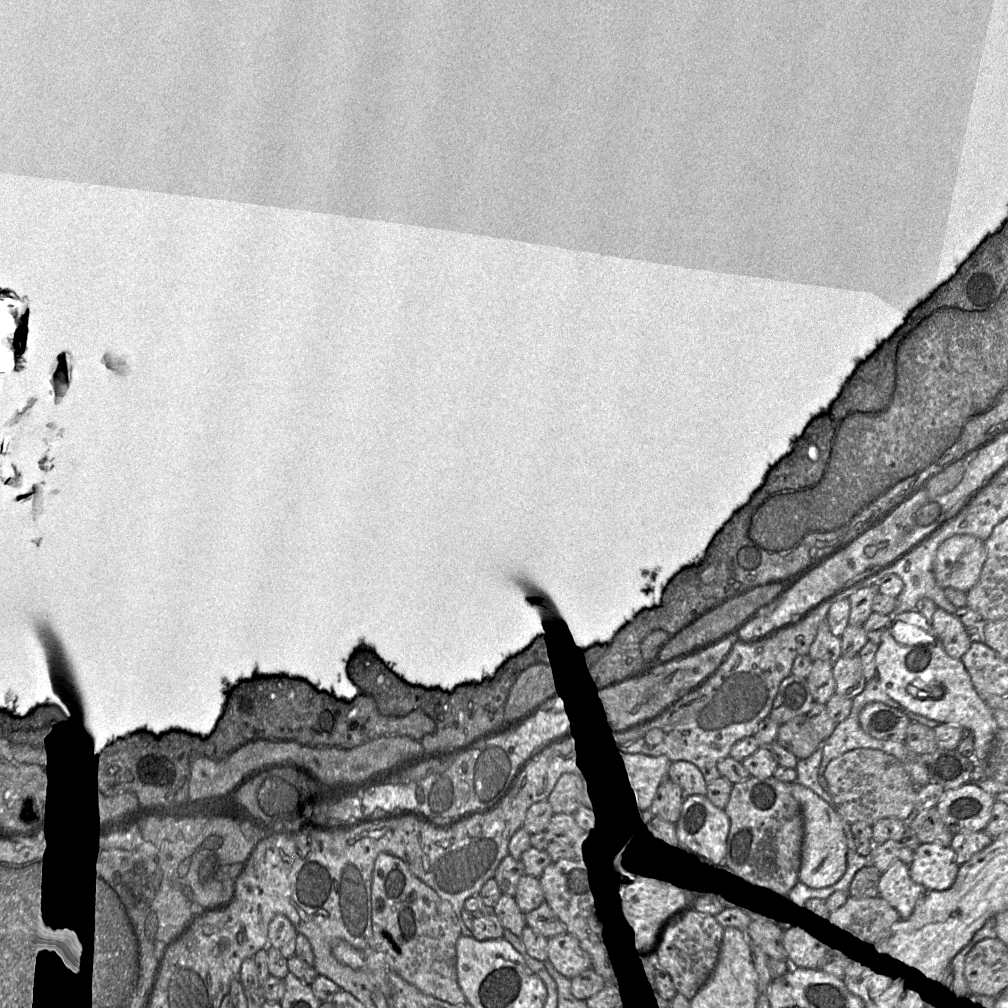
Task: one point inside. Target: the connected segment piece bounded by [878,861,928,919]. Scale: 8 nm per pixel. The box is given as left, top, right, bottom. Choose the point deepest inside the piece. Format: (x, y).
(896, 886)

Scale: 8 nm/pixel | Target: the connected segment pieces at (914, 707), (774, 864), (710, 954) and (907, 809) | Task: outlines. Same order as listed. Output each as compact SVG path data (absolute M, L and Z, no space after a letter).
M913 610L891 616L891 621L882 631L875 662L876 675L882 690L890 698L910 712L938 723L949 723L962 727L966 733L970 733L973 737L974 762L984 764L998 729L994 711L988 707L985 700L975 690L961 659L952 658L945 652L929 622L919 612Z
M749 777L733 784L724 810L730 820L728 856L745 872L796 885L801 862L803 821L799 804L792 794L791 784L773 777Z
M694 911L666 933L663 957L679 973L679 994L694 997L705 984L717 962L723 930L714 915Z
M855 749L844 753L829 762L825 777L833 807L849 825L864 822L872 826L884 818L903 821L916 807L916 787L904 763L879 750Z

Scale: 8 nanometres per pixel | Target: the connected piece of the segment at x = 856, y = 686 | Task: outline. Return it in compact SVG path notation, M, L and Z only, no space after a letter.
M841 657L833 666L836 695L855 698L865 688L865 680L857 657Z

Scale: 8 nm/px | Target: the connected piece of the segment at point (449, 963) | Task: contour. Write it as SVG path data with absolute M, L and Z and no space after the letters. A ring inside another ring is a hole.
M380 853L374 863L371 922L375 949L363 954L350 943L333 943L333 956L352 969L394 972L423 995L451 1005L465 1005L456 970L456 945L461 936L459 919L449 902L418 879L397 857Z

